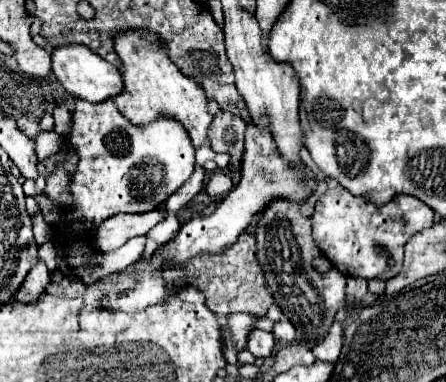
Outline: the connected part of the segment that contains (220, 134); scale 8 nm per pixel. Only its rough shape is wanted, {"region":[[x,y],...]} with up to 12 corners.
{"region":[[222,111],[208,131],[210,149],[230,155],[228,169],[242,165],[242,117]]}

